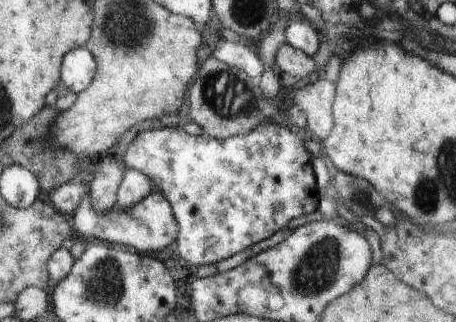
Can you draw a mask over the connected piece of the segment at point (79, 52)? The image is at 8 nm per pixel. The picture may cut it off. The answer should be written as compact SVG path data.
M83 46L68 52L62 60L61 83L76 94L84 91L94 80L96 62L94 56Z

